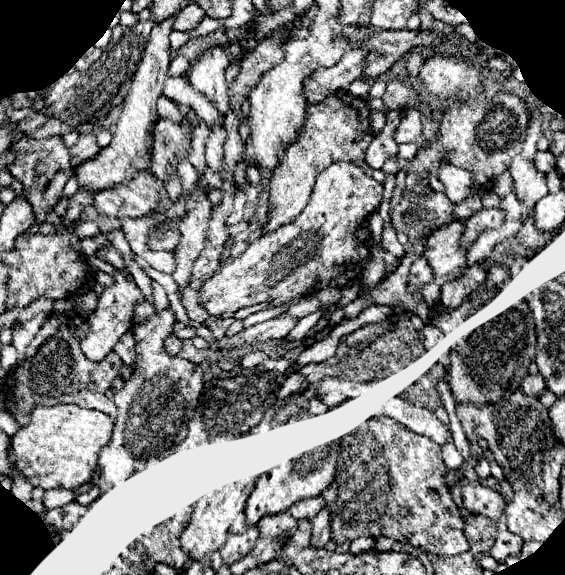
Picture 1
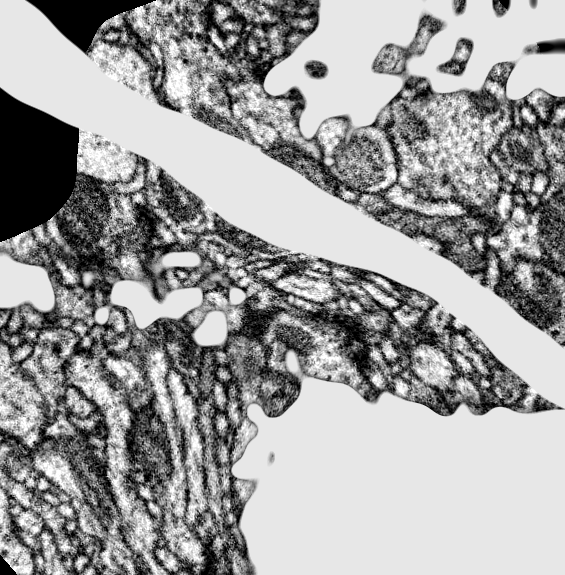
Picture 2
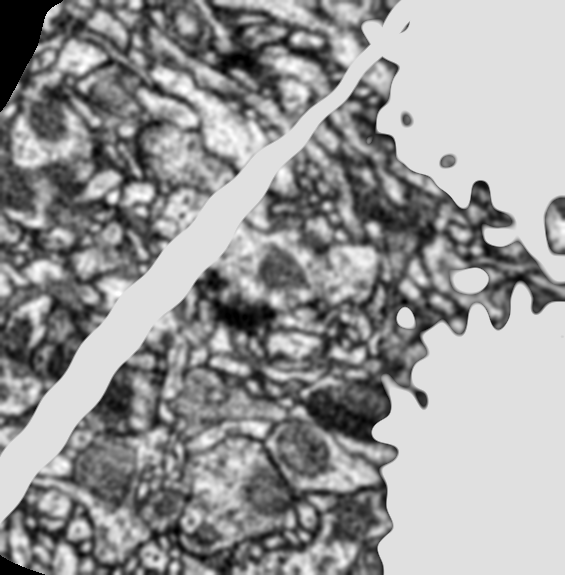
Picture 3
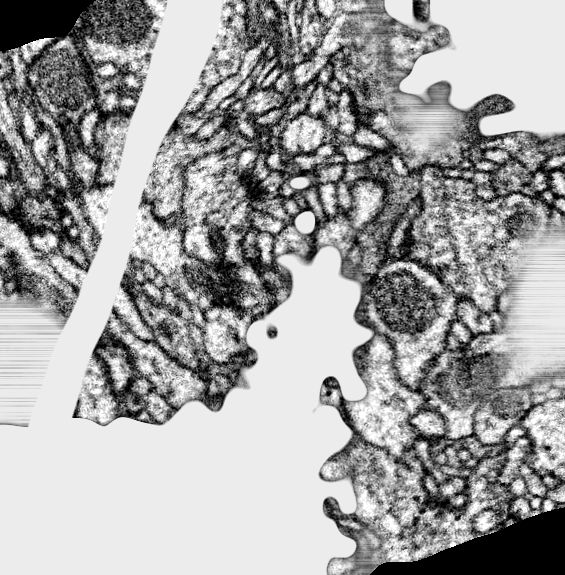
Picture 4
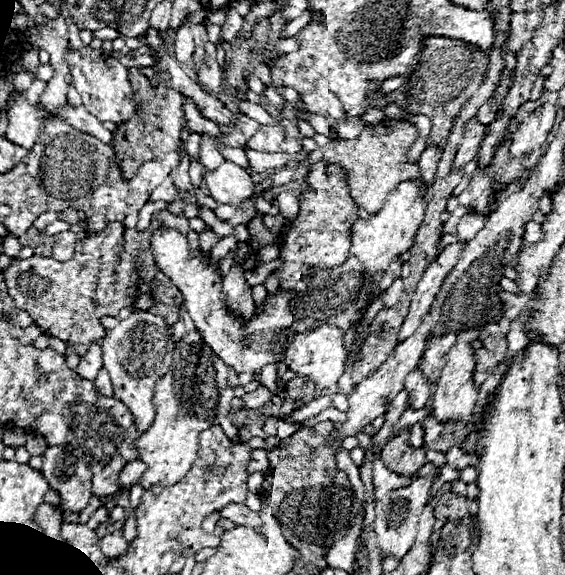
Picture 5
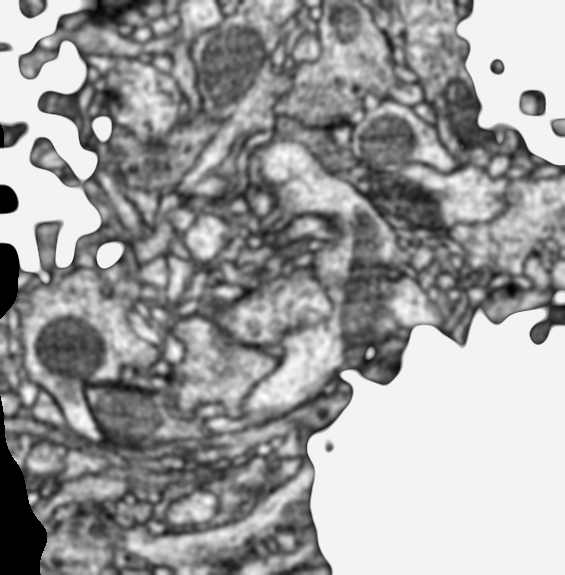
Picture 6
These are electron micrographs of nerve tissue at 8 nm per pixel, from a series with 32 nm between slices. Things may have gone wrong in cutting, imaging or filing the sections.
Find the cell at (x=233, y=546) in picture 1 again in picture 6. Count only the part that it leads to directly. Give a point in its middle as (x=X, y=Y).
(x=500, y=164)

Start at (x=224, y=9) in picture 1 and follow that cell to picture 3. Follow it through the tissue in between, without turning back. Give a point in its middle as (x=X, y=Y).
(x=254, y=35)

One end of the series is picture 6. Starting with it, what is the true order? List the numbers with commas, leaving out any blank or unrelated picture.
6, 5, 4, 2, 3, 1

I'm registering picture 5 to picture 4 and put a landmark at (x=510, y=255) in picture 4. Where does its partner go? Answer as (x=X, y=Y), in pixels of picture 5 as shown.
(x=48, y=311)

